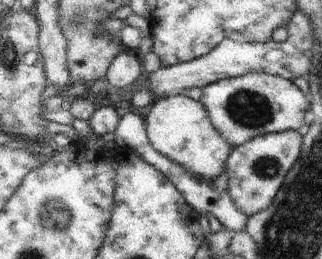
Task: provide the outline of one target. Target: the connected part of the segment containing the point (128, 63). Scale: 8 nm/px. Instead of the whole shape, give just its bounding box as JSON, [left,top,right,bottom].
[105,51,143,90]

